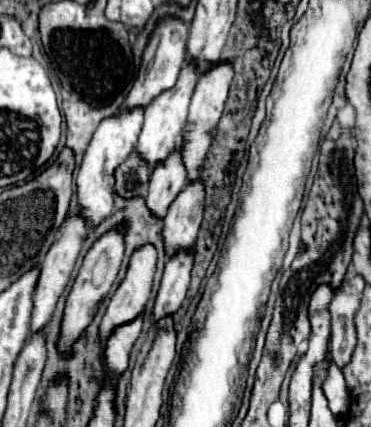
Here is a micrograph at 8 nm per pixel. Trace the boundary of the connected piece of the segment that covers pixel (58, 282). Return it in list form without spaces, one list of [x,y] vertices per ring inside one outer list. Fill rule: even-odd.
[[[72,208],[60,228],[60,238],[50,246],[42,266],[40,266],[40,280],[38,280],[38,286],[36,286],[36,294],[34,294],[34,312],[32,312],[32,322],[30,322],[30,332],[36,332],[36,330],[42,330],[48,326],[50,318],[52,318],[52,312],[56,308],[56,302],[62,294],[62,290],[66,288],[68,284],[68,278],[70,278],[70,272],[76,264],[76,258],[78,258],[78,252],[82,248],[82,242],[86,238],[86,218],[80,214],[78,208]]]

